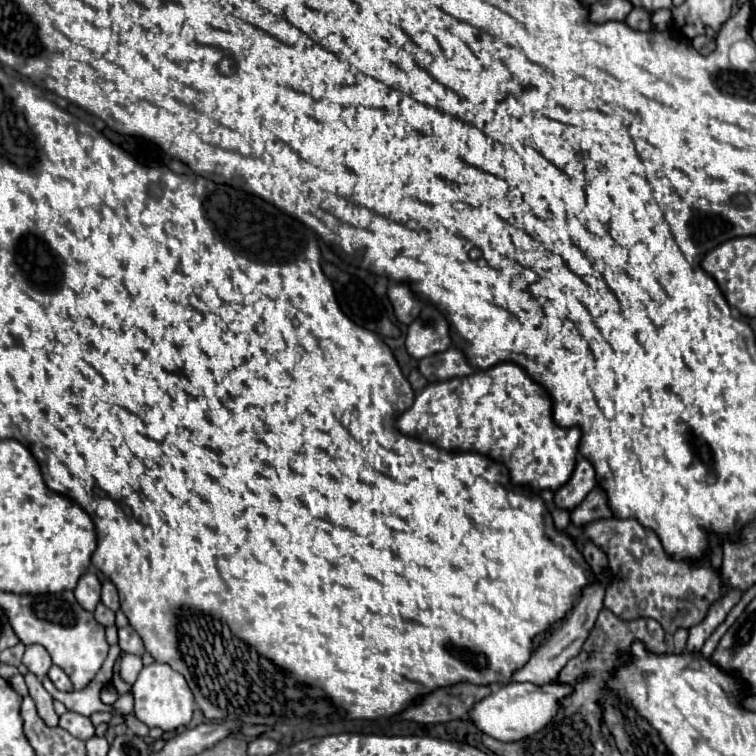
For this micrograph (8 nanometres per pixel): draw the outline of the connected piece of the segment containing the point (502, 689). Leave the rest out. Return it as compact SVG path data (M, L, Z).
M506 683L494 689L494 693L490 693L486 699L478 701L470 709L470 721L480 731L498 741L520 741L544 729L560 709L560 699L570 695L570 691L572 691L570 685L556 685L556 683L546 683L542 687L532 683Z

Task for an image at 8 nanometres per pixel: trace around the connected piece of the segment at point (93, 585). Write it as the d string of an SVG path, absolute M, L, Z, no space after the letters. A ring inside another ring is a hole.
M86 573L84 577L80 577L74 595L78 599L78 603L86 609L86 611L94 611L94 607L100 603L100 581L94 573Z

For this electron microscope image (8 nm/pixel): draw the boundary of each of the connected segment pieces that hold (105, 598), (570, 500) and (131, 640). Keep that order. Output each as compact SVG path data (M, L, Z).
M104 581L102 583L102 603L106 607L110 607L112 611L118 611L120 609L120 603L118 603L118 591L114 587L112 581Z
M580 459L576 463L576 469L568 483L564 483L556 493L554 493L554 505L558 509L572 511L592 489L596 487L596 477L594 477L594 467L590 461Z
M128 625L128 627L124 627L124 629L120 629L118 631L118 637L120 637L120 641L118 641L118 645L120 645L120 649L124 651L124 653L132 653L132 655L138 655L138 657L142 657L144 655L144 643L142 643L142 639L140 639L140 635Z

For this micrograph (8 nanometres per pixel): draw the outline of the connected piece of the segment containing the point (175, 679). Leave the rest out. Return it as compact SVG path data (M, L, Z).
M152 663L144 667L138 675L138 681L132 685L134 693L134 715L148 727L160 727L162 731L174 731L184 727L192 719L194 695L186 679L166 663Z

